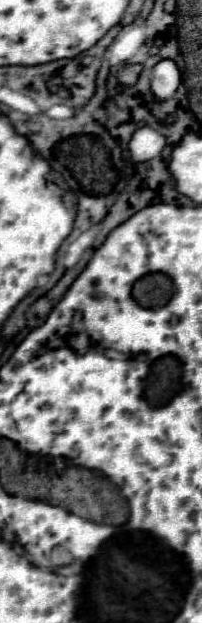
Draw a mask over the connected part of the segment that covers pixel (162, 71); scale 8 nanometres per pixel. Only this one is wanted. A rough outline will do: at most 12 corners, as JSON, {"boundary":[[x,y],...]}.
{"boundary":[[174,61],[154,65],[150,89],[156,101],[166,101],[180,85]]}

